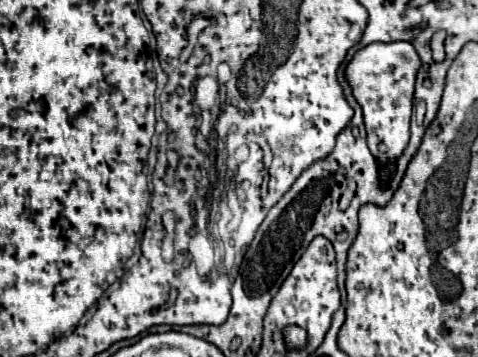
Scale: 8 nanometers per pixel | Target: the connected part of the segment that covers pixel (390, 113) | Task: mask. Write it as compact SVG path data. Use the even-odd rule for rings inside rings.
M404 40L400 42L376 42L370 44L362 50L356 52L356 56L350 60L346 68L346 78L352 86L354 98L360 102L364 110L364 124L368 132L368 146L372 154L378 158L382 164L382 182L386 186L392 170L394 170L394 160L402 154L408 142L408 126L410 126L410 116L412 116L412 106L414 106L414 84L416 84L416 70L410 76L406 70L404 62L410 58L406 56L406 46ZM410 76L410 80L400 80ZM388 128L388 130L386 130Z

